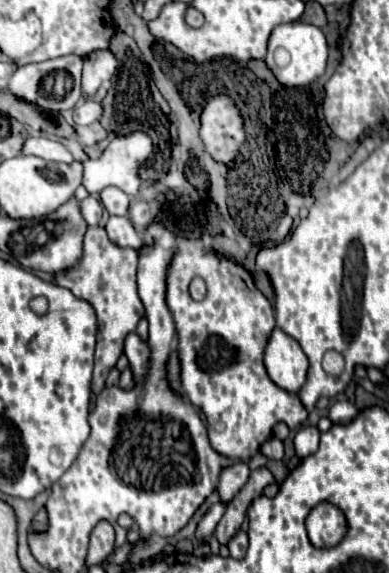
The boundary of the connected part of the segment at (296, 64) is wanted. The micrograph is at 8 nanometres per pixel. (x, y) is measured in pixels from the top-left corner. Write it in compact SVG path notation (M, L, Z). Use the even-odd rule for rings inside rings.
M295 21L295 23L283 23L273 29L269 43L267 43L267 55L265 63L277 77L277 81L285 87L301 87L301 85L311 85L325 73L327 65L327 41L325 35L319 27Z

